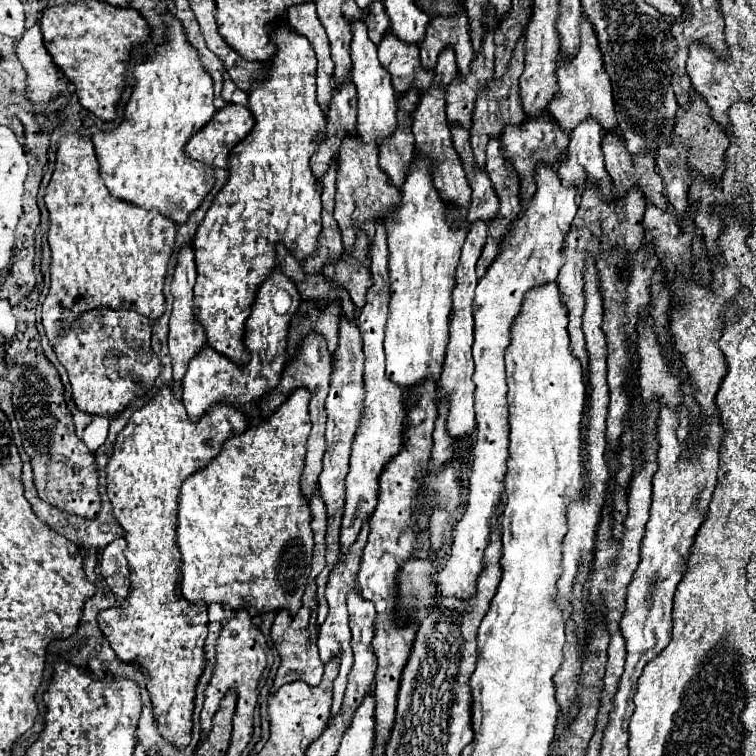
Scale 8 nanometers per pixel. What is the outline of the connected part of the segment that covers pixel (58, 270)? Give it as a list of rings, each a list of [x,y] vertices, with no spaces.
[[[71,131],[59,139],[55,173],[45,191],[45,205],[51,219],[47,233],[51,247],[51,285],[47,299],[43,301],[43,327],[51,345],[61,329],[67,329],[81,311],[93,307],[107,305],[111,309],[133,309],[151,321],[163,315],[163,281],[177,233],[175,223],[159,211],[111,197],[101,179],[99,163],[89,137],[81,137]]]

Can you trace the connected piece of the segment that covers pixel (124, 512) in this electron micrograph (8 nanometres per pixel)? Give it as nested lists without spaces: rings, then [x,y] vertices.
[[[163,385],[157,395],[143,407],[135,409],[129,423],[119,433],[113,453],[105,465],[107,495],[113,505],[113,515],[125,531],[125,557],[129,561],[131,587],[127,599],[115,607],[105,609],[99,615],[99,629],[111,643],[117,657],[125,663],[139,663],[147,675],[147,691],[153,701],[153,711],[159,723],[159,733],[177,747],[185,747],[191,741],[191,715],[195,687],[205,667],[203,643],[207,639],[207,605],[191,603],[181,595],[179,579],[179,551],[175,549],[175,523],[177,523],[177,495],[179,487],[193,471],[205,467],[219,451],[225,439],[243,433],[247,427],[247,415],[231,403],[215,403],[195,423],[189,419],[183,401],[169,387]]]

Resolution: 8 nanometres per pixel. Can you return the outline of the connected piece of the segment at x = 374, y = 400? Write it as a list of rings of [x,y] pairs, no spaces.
[[[375,221],[375,235],[369,245],[369,261],[371,261],[371,279],[373,285],[367,291],[367,303],[361,309],[357,323],[363,339],[363,353],[365,353],[365,371],[363,371],[363,387],[365,387],[365,399],[363,399],[363,415],[361,423],[357,427],[357,437],[353,439],[351,447],[351,463],[349,473],[345,477],[345,511],[343,511],[343,523],[341,523],[341,547],[343,551],[357,539],[357,533],[361,529],[363,519],[371,515],[371,511],[377,505],[377,477],[383,471],[383,467],[389,463],[393,455],[399,453],[401,441],[403,441],[403,419],[405,419],[405,407],[401,403],[403,389],[387,379],[385,375],[385,353],[383,353],[383,329],[387,321],[387,305],[389,305],[389,291],[383,291],[389,283],[387,279],[387,235],[383,223]]]

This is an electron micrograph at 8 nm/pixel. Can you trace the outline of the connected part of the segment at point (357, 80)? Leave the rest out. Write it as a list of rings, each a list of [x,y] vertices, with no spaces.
[[[361,19],[351,21],[351,79],[357,87],[357,133],[361,135],[361,139],[365,143],[381,143],[381,139],[385,139],[387,135],[393,133],[397,121],[395,121],[395,91],[391,85],[391,75],[389,71],[385,71],[385,67],[381,67],[379,59],[377,59],[377,45],[367,37],[367,23]]]

